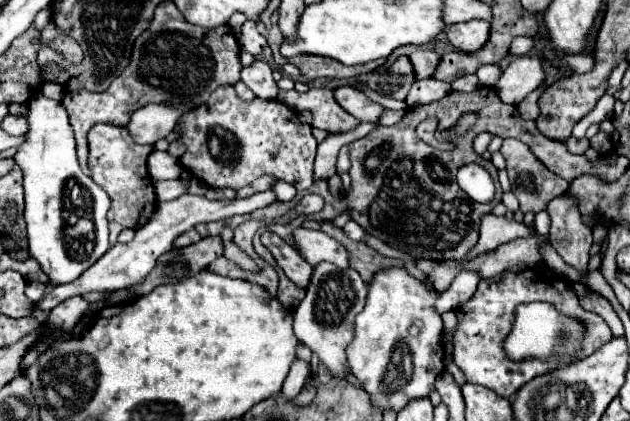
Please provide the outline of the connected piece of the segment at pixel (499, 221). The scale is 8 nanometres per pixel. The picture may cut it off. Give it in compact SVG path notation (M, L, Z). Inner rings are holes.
M487 213L487 217L483 217L481 223L481 239L475 245L475 249L471 249L471 253L467 253L467 257L461 259L461 263L475 259L477 255L481 255L483 251L491 251L497 249L503 243L509 243L513 239L519 237L533 237L535 233L529 231L523 223L517 223L513 219L507 217L497 217L493 213ZM481 243L485 243L485 247L481 247Z

